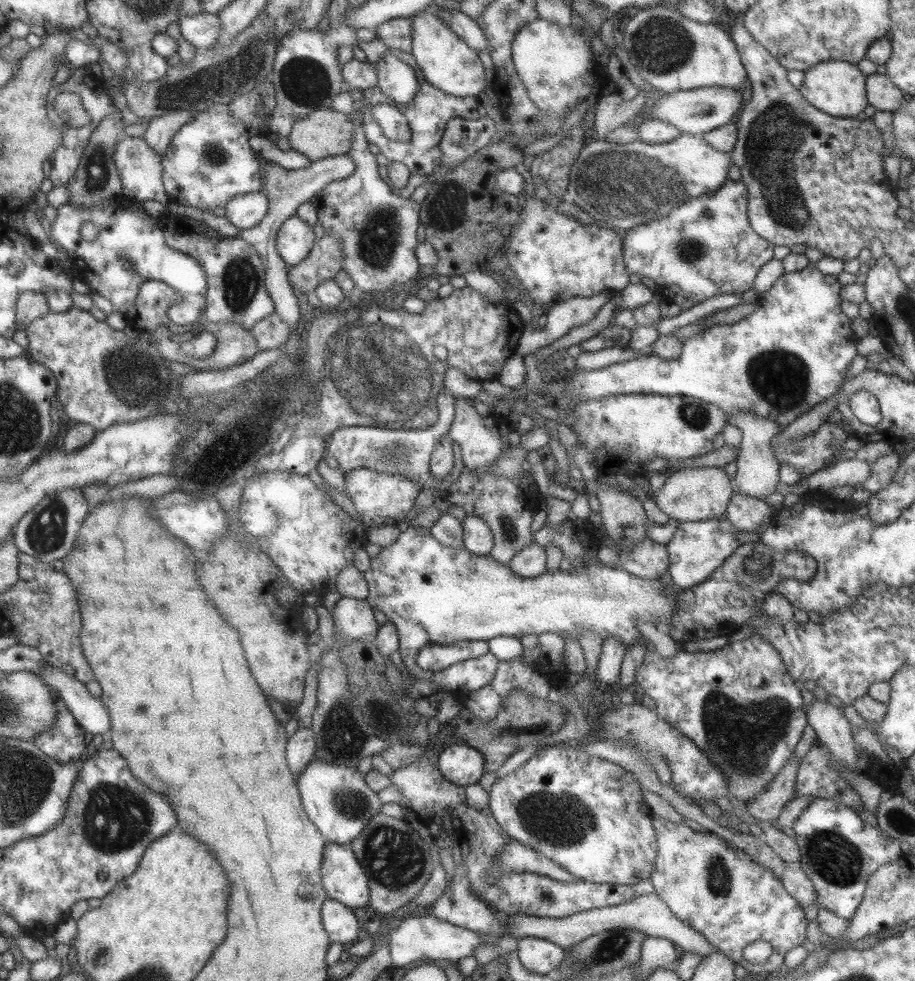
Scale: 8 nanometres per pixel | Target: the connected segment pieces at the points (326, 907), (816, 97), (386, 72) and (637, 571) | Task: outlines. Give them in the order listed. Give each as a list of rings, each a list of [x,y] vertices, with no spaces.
[[[326,897],[321,908],[321,919],[331,942],[339,942],[345,946],[358,942],[358,918],[354,910],[345,904]]]
[[[828,60],[805,72],[799,91],[808,104],[826,114],[842,118],[858,117],[862,116],[864,108],[869,104],[865,89],[866,79],[867,76],[858,69],[857,64],[844,60]]]
[[[394,55],[381,56],[373,67],[377,70],[377,85],[398,105],[407,103],[419,91],[416,73],[409,64]]]
[[[646,539],[639,542],[633,551],[618,551],[619,561],[617,566],[629,572],[632,576],[644,580],[660,578],[670,566],[669,552],[666,544]]]

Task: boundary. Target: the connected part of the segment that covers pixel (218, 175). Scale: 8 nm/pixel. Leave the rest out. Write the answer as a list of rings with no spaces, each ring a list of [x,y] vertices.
[[[228,104],[212,105],[172,137],[162,161],[163,185],[170,201],[212,212],[213,206],[225,207],[236,195],[263,188],[265,161],[248,143],[254,133],[231,114]]]

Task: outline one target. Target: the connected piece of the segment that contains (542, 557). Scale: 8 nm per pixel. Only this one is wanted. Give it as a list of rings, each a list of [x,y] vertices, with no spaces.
[[[532,543],[517,552],[516,556],[508,561],[507,566],[515,572],[516,576],[536,578],[547,572],[546,563],[547,551],[545,547],[538,543]]]

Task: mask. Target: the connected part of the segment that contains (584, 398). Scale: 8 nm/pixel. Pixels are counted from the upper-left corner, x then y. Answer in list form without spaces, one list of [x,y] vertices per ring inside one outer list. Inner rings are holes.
[[[813,264],[802,271],[785,273],[770,291],[761,294],[758,309],[748,318],[737,323],[710,325],[698,336],[683,342],[683,351],[676,360],[664,360],[655,354],[597,370],[578,369],[570,378],[565,377],[568,396],[573,398],[571,406],[578,402],[599,401],[610,394],[690,396],[718,406],[728,418],[739,410],[745,410],[779,426],[788,426],[801,414],[840,390],[848,366],[857,356],[857,341],[861,338],[850,327],[853,319],[841,310],[842,288],[844,286],[836,277],[822,274]]]

